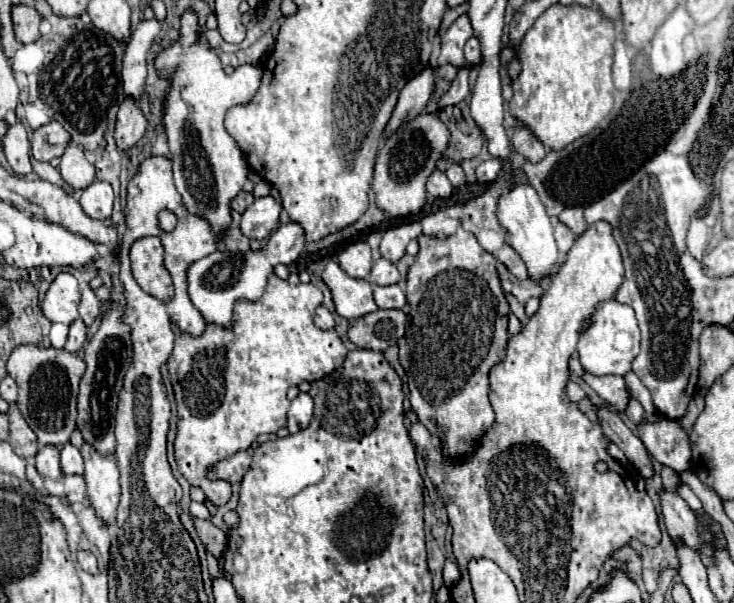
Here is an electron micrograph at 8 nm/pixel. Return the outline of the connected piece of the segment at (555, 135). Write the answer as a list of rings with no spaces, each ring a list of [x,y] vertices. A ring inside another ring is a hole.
[[[552,5],[548,7],[536,23],[526,31],[524,39],[518,43],[518,59],[520,59],[520,73],[512,81],[514,97],[510,101],[510,113],[522,121],[526,127],[530,127],[540,141],[552,151],[564,149],[568,143],[576,141],[578,137],[584,137],[590,133],[598,123],[610,113],[612,109],[612,95],[614,85],[610,77],[612,69],[612,55],[614,55],[614,43],[618,39],[618,31],[614,21],[602,15],[596,7],[584,7],[584,5]]]

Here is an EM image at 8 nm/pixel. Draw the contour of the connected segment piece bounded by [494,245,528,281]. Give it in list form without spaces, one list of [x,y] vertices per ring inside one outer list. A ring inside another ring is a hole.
[[[502,247],[502,249],[498,249],[496,253],[494,253],[494,257],[496,259],[500,259],[506,267],[508,267],[508,271],[516,277],[516,279],[520,279],[520,281],[524,281],[524,279],[528,279],[528,273],[526,273],[526,265],[524,265],[524,261],[522,261],[522,257],[512,249],[512,247]]]

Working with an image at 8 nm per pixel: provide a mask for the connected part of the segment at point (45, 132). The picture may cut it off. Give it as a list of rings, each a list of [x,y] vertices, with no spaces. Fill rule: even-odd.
[[[50,121],[34,131],[32,155],[38,161],[52,161],[54,157],[62,157],[68,143],[70,143],[70,133],[58,121]]]

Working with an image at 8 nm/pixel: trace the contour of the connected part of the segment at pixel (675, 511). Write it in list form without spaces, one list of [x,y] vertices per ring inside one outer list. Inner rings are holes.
[[[670,489],[660,491],[660,513],[662,513],[662,525],[668,531],[674,545],[684,543],[700,555],[706,567],[714,565],[714,549],[700,537],[698,519],[694,511],[676,491]]]

